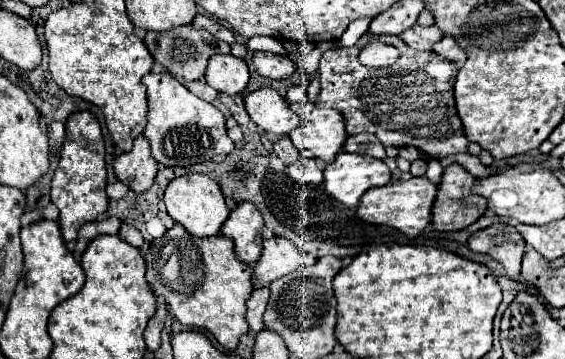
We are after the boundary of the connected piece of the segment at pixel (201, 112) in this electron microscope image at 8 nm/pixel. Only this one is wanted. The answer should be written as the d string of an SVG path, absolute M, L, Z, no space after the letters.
M146 74L142 82L148 88L148 124L144 136L150 140L152 156L164 166L192 166L206 160L224 158L234 150L234 142L226 134L224 114L194 96L170 74Z

